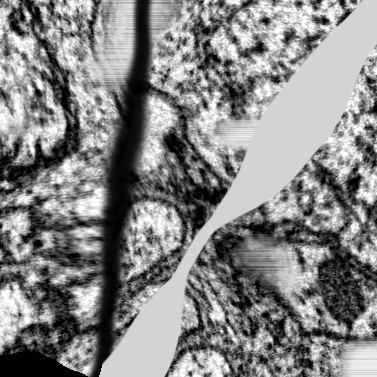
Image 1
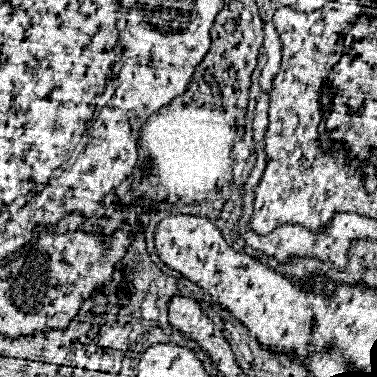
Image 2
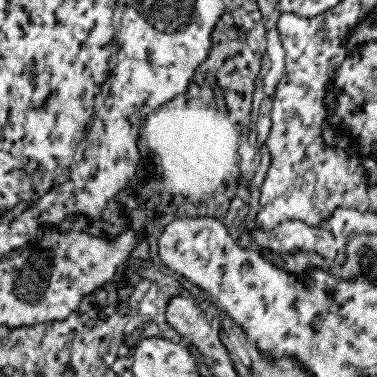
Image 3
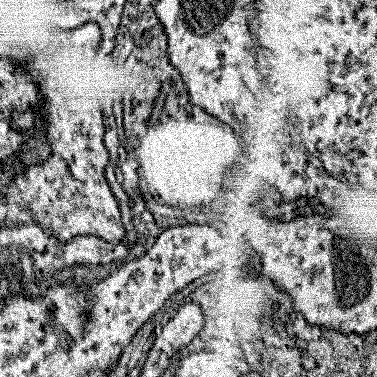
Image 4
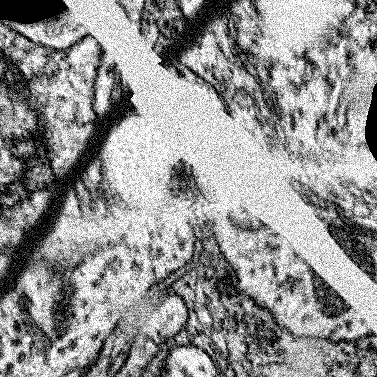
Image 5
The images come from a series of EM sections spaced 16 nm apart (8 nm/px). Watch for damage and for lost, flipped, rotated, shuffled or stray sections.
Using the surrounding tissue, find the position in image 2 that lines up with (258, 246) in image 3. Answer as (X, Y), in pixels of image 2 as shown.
(254, 249)

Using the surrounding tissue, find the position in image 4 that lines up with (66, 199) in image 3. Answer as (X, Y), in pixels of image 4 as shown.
(314, 183)

